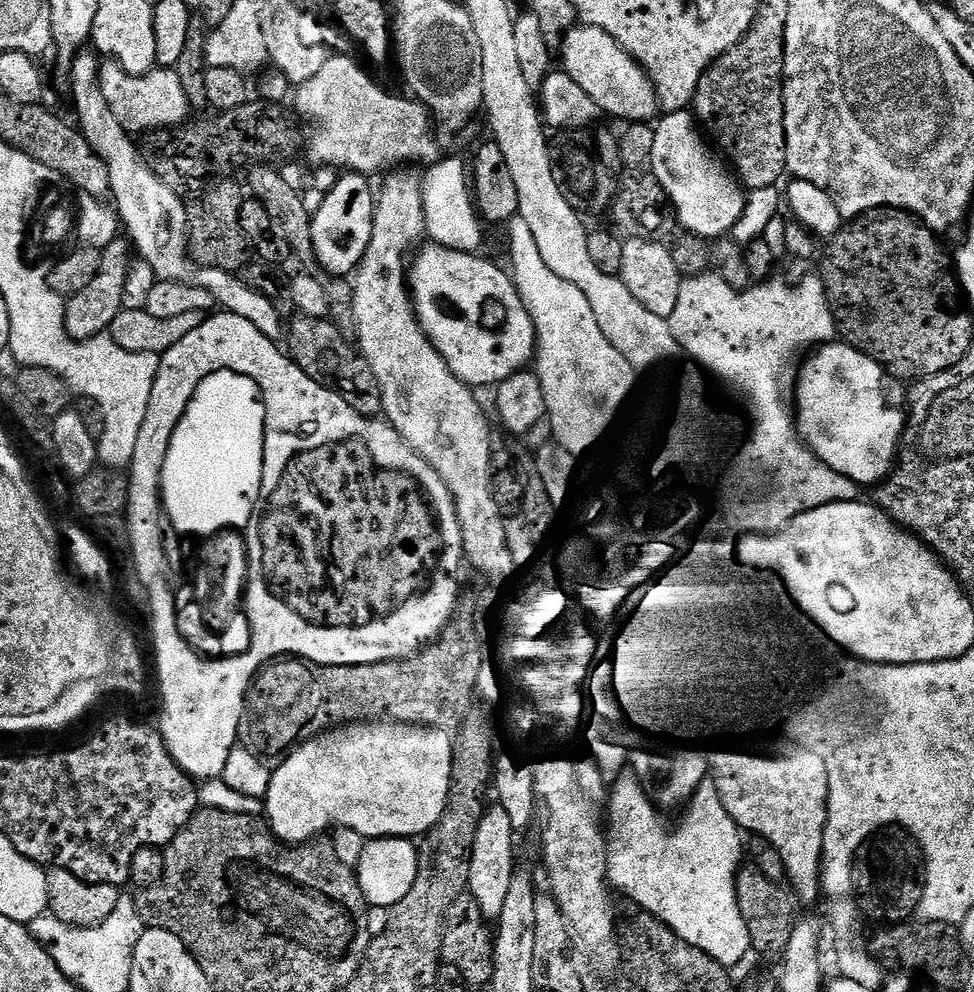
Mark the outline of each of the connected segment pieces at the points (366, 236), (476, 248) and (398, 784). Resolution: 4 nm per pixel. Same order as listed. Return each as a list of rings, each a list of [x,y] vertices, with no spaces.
[[[348,172],[328,193],[320,204],[320,209],[315,209],[312,217],[312,241],[316,251],[316,262],[321,269],[328,271],[332,278],[348,278],[356,271],[366,254],[366,246],[370,246],[372,237],[372,214],[374,211],[374,188],[368,185],[369,177],[358,172]]]
[[[437,159],[432,169],[422,176],[422,202],[424,203],[424,231],[433,244],[441,244],[450,250],[479,253],[484,232],[480,229],[481,217],[474,203],[474,192],[470,187],[470,172],[460,160]]]
[[[361,722],[345,724],[338,728],[330,728],[319,736],[304,741],[303,744],[291,749],[279,761],[281,762],[272,772],[272,781],[266,797],[266,820],[276,839],[286,844],[309,843],[319,832],[349,828],[366,838],[372,836],[420,836],[423,832],[431,833],[439,822],[443,812],[450,804],[452,790],[452,742],[453,737],[442,728],[421,728],[419,724],[397,724],[395,722]]]

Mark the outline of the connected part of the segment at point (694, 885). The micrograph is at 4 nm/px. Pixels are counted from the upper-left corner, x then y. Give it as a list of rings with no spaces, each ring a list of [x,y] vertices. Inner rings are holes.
[[[621,775],[611,788],[608,824],[606,820],[609,885],[617,893],[632,896],[640,907],[637,909],[658,917],[690,946],[698,946],[722,965],[738,963],[752,948],[736,897],[736,873],[742,867],[742,832],[722,806],[716,785],[706,778],[697,786],[676,828],[667,828],[655,816],[658,809],[635,776]]]

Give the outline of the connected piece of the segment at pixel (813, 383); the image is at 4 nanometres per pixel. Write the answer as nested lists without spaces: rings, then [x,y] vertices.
[[[840,343],[821,344],[805,364],[803,361],[794,384],[795,407],[801,417],[804,415],[832,443],[833,450],[844,463],[844,474],[854,478],[859,485],[876,486],[891,476],[892,469],[898,463],[900,439],[904,432],[906,436],[906,396],[904,400],[904,392],[900,389],[901,381],[891,375],[884,376],[885,365],[875,356],[869,356],[851,343]]]

